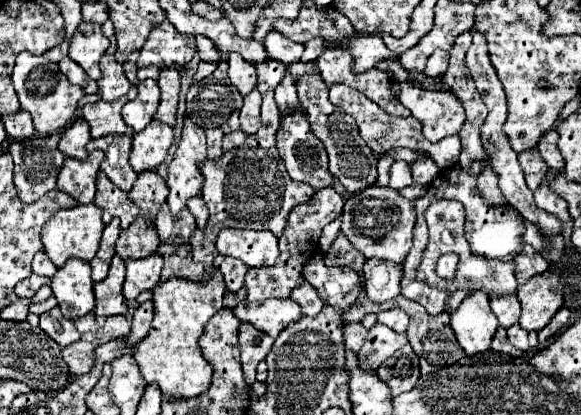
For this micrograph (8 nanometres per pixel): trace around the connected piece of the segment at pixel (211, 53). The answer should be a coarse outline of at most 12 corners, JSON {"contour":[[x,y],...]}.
{"contour":[[204,35],[196,37],[202,61],[222,61],[214,43]]}

